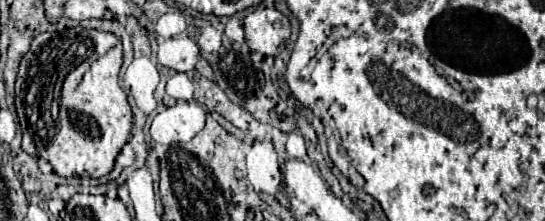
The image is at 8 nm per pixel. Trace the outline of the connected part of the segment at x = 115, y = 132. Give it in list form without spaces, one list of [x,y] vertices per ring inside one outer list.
[[[76,26],[76,28],[62,30],[62,32],[44,32],[44,34],[38,34],[32,40],[30,50],[22,56],[20,70],[18,70],[18,76],[16,76],[16,112],[18,112],[20,128],[22,128],[22,134],[24,134],[24,140],[22,140],[24,152],[48,160],[58,176],[66,176],[66,178],[80,176],[80,174],[88,174],[90,178],[102,178],[102,176],[106,176],[114,168],[114,160],[120,154],[122,146],[128,142],[130,130],[132,130],[132,110],[130,110],[130,104],[126,100],[124,90],[118,84],[120,66],[122,66],[122,44],[110,32],[100,32],[100,30],[92,30],[92,28],[84,30],[84,28]]]

